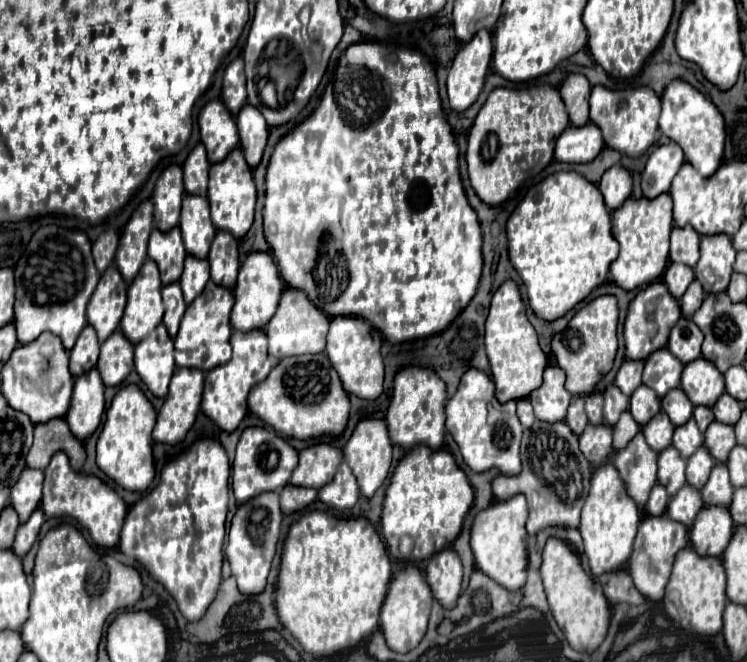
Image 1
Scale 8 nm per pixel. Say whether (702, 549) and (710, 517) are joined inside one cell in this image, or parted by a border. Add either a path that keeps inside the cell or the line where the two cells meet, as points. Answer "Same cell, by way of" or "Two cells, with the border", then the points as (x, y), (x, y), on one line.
Same cell, by way of (704, 533)

